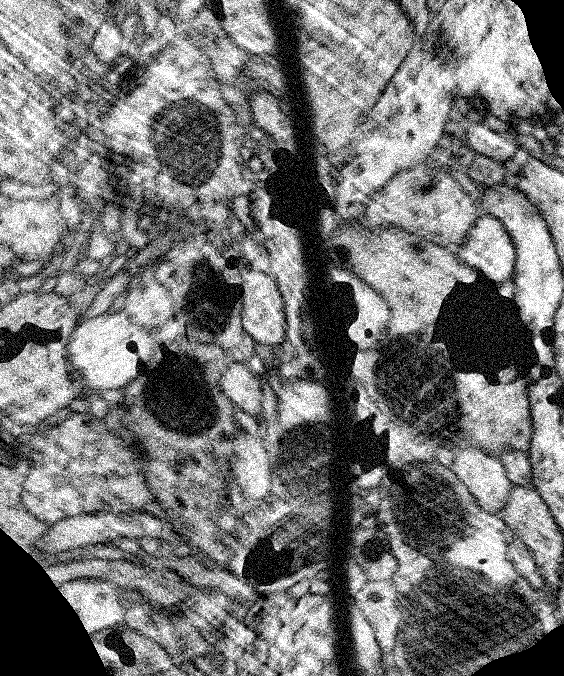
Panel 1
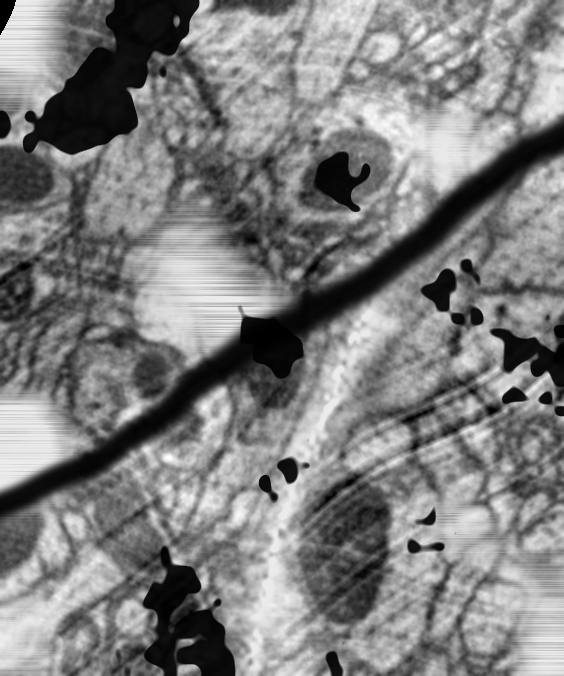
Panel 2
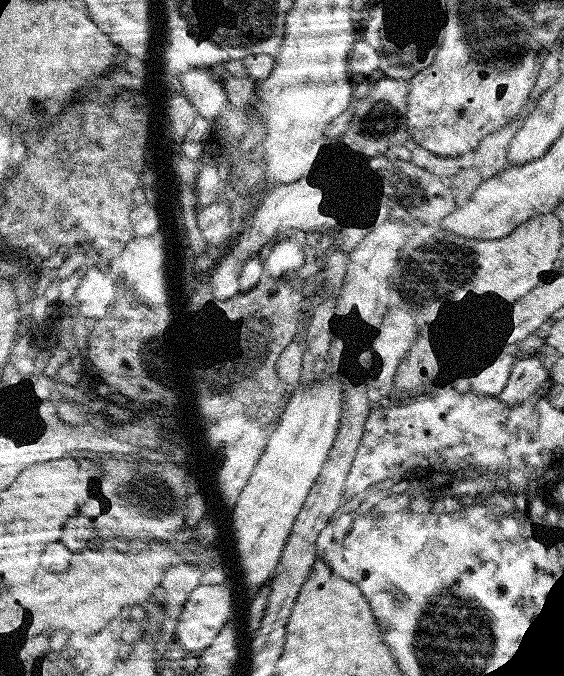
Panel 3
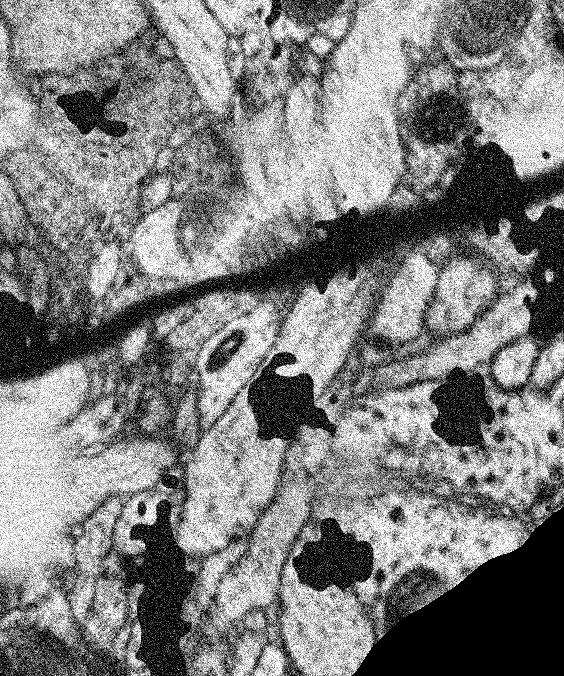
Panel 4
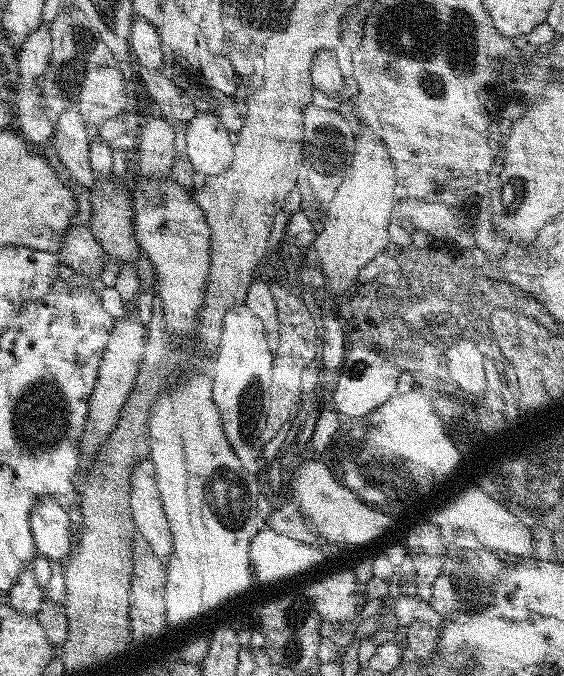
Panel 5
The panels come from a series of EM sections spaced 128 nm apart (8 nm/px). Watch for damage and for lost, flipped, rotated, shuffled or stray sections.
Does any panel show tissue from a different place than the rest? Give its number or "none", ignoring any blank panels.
none

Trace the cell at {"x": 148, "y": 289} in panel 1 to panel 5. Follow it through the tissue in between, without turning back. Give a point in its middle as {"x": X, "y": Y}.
{"x": 465, "y": 360}

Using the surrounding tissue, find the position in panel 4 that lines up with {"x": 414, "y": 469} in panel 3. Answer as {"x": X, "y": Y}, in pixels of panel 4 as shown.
{"x": 412, "y": 444}

